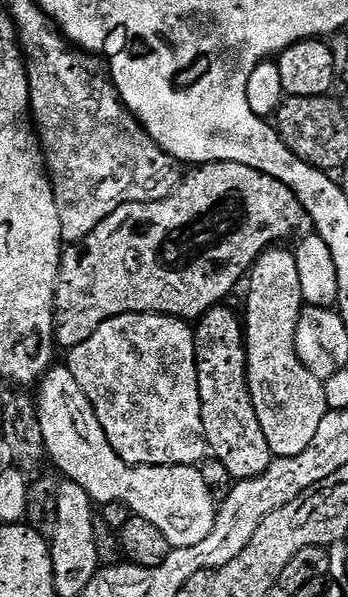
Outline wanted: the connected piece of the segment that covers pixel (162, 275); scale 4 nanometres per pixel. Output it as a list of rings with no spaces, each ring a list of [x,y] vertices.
[[[213,161],[210,164],[204,164],[193,168],[181,178],[181,183],[176,190],[166,199],[161,201],[147,201],[146,203],[126,203],[118,207],[90,235],[86,235],[75,243],[69,244],[63,250],[60,258],[60,273],[56,277],[56,303],[54,312],[56,315],[56,336],[55,344],[61,350],[67,351],[78,347],[78,343],[86,343],[102,323],[114,319],[118,315],[127,313],[162,313],[170,317],[179,317],[181,319],[199,319],[204,314],[217,308],[232,293],[232,288],[236,284],[243,282],[249,276],[249,270],[255,261],[262,256],[265,250],[273,248],[283,237],[288,237],[300,224],[305,224],[306,214],[298,195],[290,191],[284,183],[274,179],[273,176],[266,175],[265,172],[255,171],[252,167],[243,166],[240,163],[226,163],[225,161]]]

